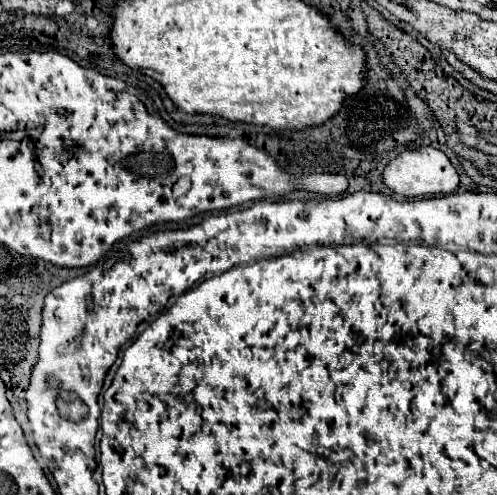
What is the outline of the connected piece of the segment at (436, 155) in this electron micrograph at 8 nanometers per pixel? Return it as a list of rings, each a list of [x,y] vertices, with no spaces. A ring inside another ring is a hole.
[[[420,146],[420,148],[406,148],[394,160],[390,160],[382,172],[382,182],[396,196],[420,198],[420,196],[454,192],[458,188],[458,174],[444,152],[436,150],[434,146]]]

